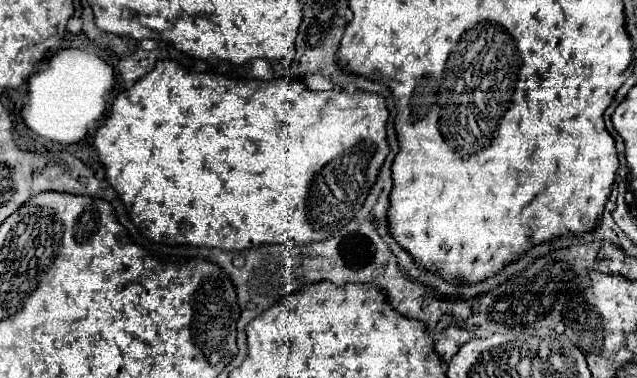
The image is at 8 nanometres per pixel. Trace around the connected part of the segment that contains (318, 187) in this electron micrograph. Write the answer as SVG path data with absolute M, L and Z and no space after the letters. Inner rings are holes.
M159 60L155 68L137 80L131 88L123 90L111 106L111 114L105 124L97 130L93 148L99 152L99 160L107 168L107 180L119 192L121 200L129 208L129 216L143 236L165 242L167 245L191 244L207 248L225 250L247 250L261 244L281 244L293 242L305 244L319 242L333 236L339 228L349 224L353 216L361 210L369 190L373 188L377 174L389 154L387 142L387 118L389 110L385 98L375 92L357 90L353 94L345 90L309 90L303 80L235 80L221 76L217 72L191 72L183 68L177 60ZM179 222L189 222L193 228L189 232L179 230Z

